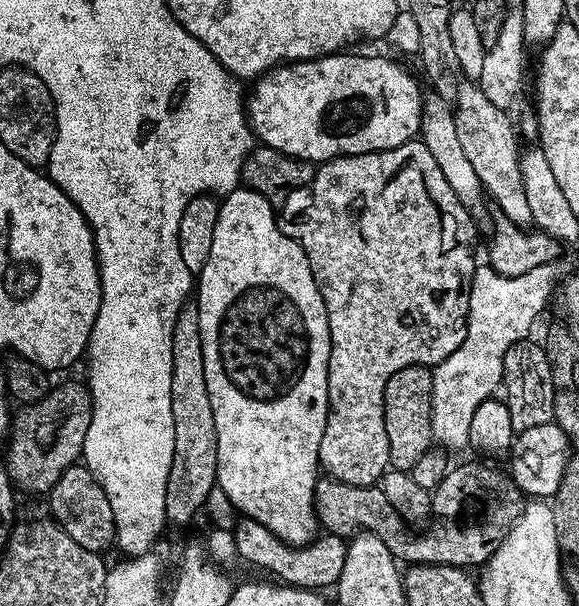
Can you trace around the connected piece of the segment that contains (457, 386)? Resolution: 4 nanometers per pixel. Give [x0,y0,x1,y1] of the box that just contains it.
[431,263,562,449]

